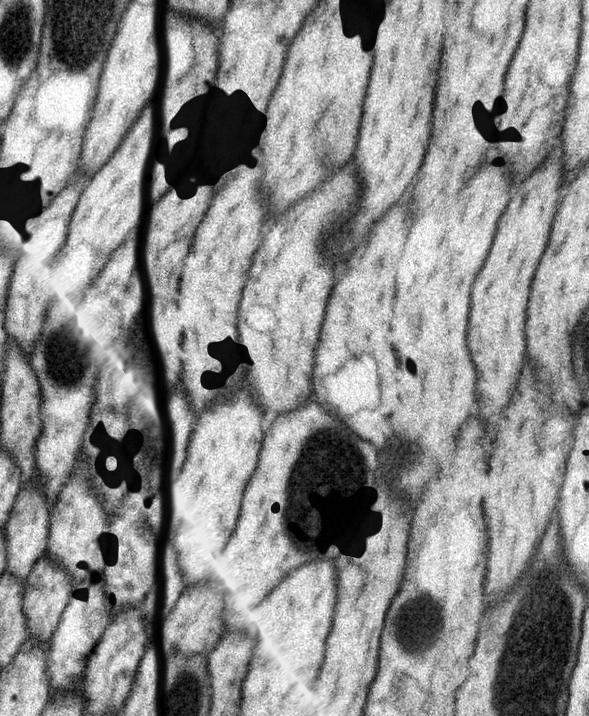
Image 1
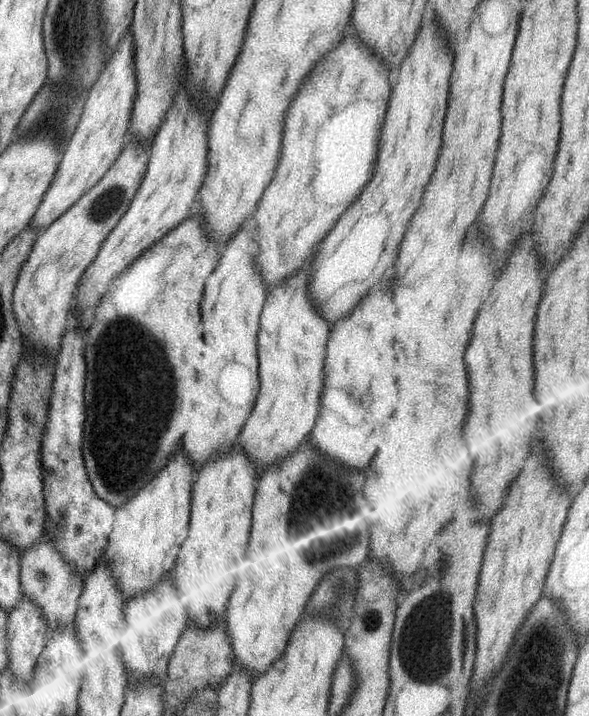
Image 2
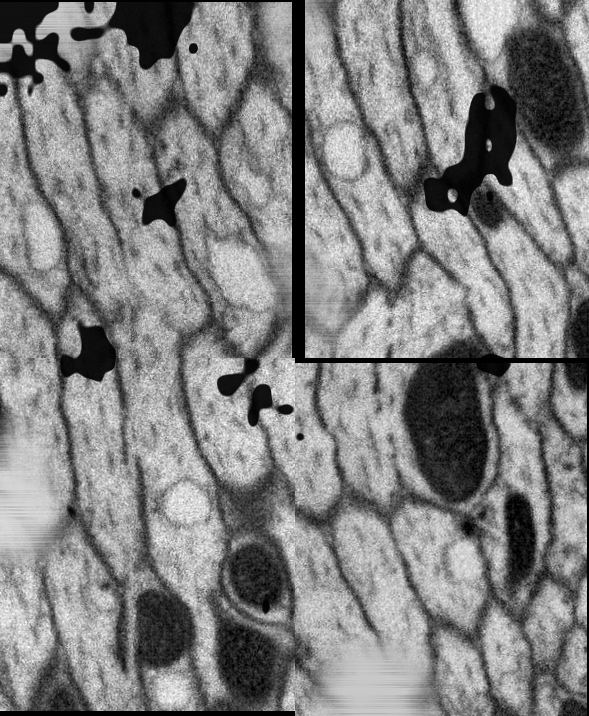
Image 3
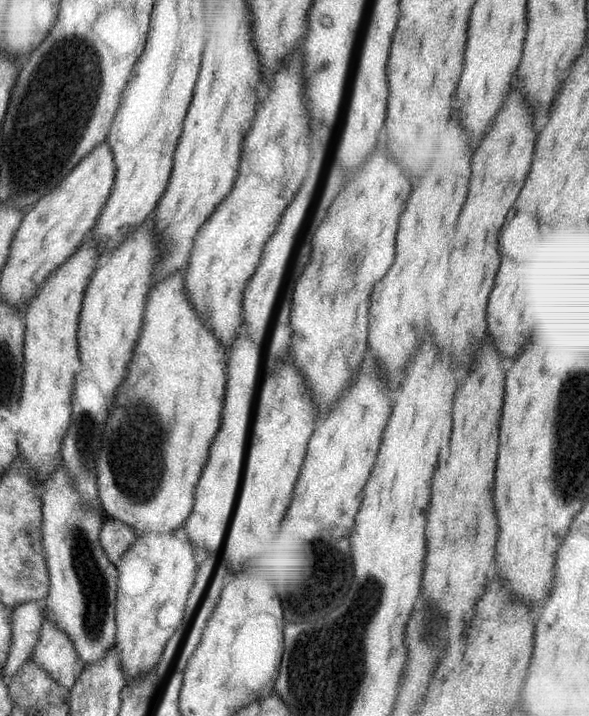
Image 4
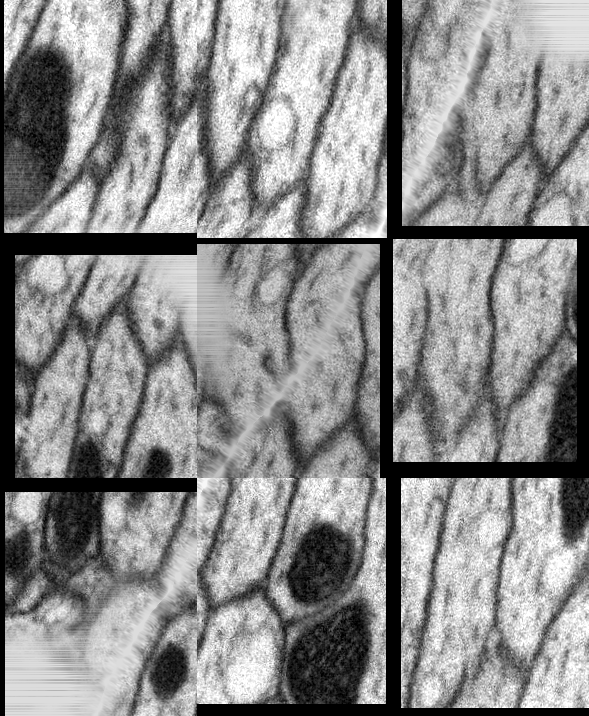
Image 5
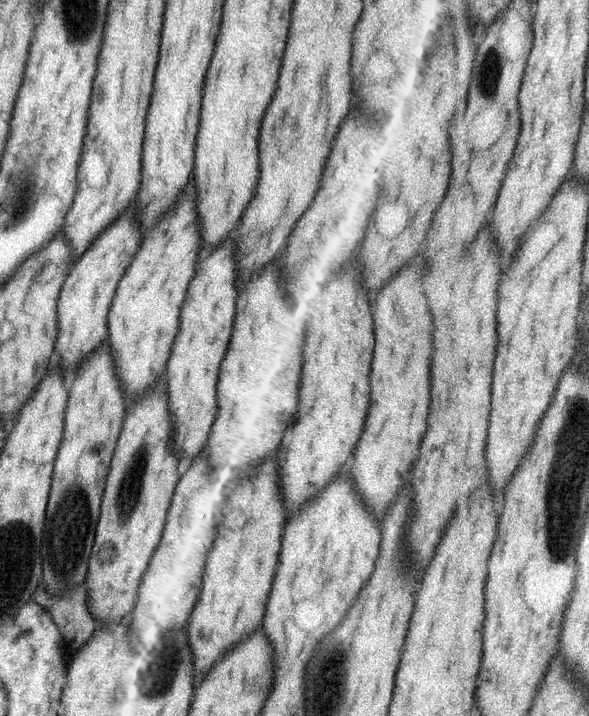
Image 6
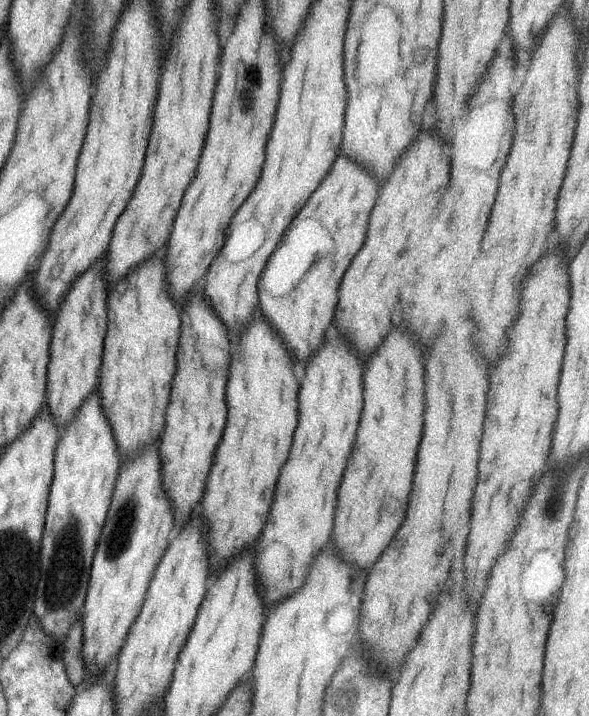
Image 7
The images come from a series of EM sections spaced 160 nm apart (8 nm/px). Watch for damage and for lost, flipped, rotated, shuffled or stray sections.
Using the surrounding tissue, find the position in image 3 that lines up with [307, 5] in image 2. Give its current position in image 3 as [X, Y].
[282, 13]

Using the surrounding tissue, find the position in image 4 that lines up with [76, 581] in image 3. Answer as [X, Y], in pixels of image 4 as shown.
[511, 578]

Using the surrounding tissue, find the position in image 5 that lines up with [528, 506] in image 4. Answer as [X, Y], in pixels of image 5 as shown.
[549, 500]

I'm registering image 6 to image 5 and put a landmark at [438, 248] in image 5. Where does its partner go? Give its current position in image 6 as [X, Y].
[444, 268]

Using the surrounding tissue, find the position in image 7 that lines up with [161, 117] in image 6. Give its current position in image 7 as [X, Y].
[166, 109]

